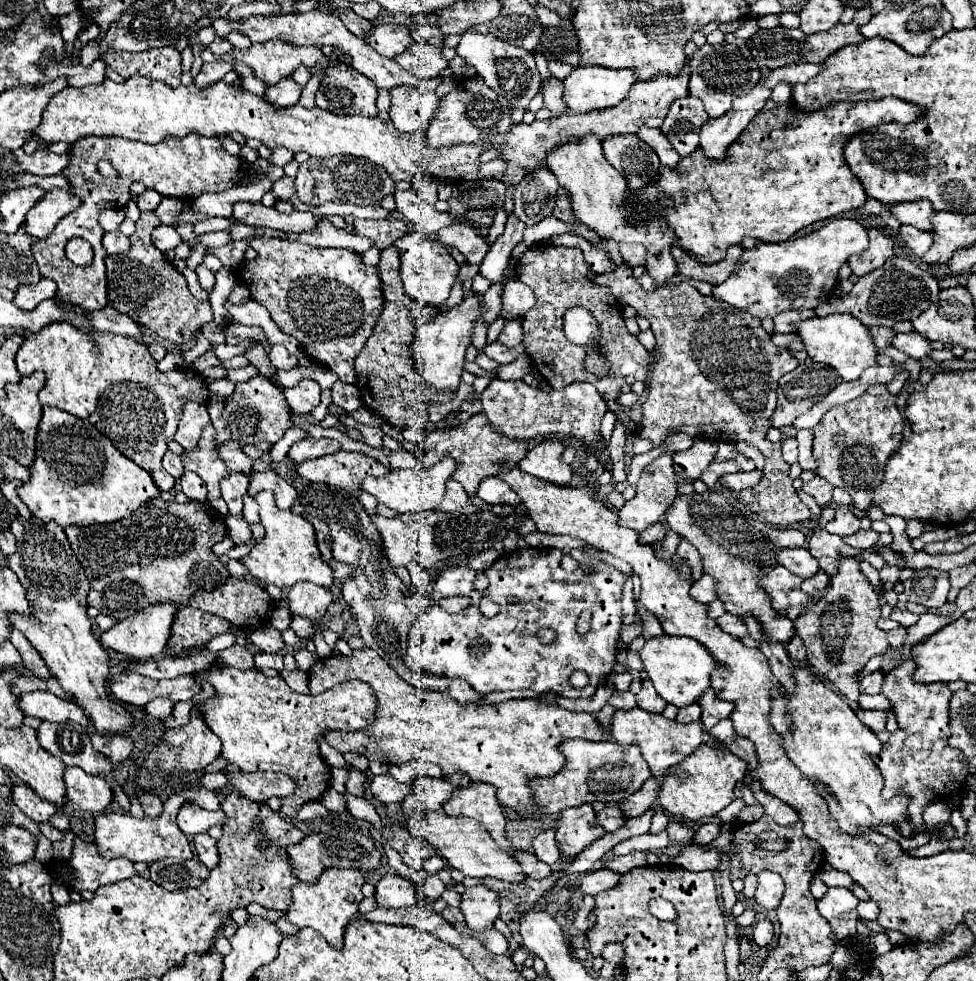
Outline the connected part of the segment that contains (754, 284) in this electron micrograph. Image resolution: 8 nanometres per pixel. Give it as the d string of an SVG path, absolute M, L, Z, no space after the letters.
M835 217L829 223L825 223L821 229L799 237L799 239L789 239L783 243L759 243L755 251L745 251L741 257L741 263L735 267L735 271L729 275L729 279L721 285L713 287L713 297L723 299L725 303L745 309L747 313L765 319L765 317L775 317L781 311L787 309L817 309L819 305L829 302L823 300L823 293L831 294L835 290L838 282L839 267L851 257L859 255L867 249L867 227L863 227L855 219L847 217Z

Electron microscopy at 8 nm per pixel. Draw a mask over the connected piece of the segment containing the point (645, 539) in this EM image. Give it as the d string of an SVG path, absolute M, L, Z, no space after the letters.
M655 523L651 527L647 527L645 531L639 533L639 543L645 543L645 545L655 545L655 543L661 543L665 539L665 525L663 523Z

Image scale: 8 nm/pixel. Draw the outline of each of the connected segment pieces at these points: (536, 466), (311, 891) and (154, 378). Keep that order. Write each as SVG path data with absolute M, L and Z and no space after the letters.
M557 439L543 441L531 451L527 451L527 455L519 461L517 467L537 479L555 483L559 487L567 487L571 481L571 467L561 459L563 449L565 445Z
M327 869L317 883L297 883L293 887L293 905L287 911L287 921L293 923L299 929L311 927L317 933L321 933L331 947L341 949L343 947L343 935L347 923L357 915L359 903L363 901L361 887L365 883L365 877L361 871L355 869Z
M51 323L37 333L25 331L25 343L17 351L17 371L21 375L31 375L33 371L45 371L47 381L39 391L41 405L57 407L79 419L89 421L97 427L111 443L133 463L143 467L157 483L161 491L171 491L175 479L161 467L161 459L167 451L167 441L173 439L177 431L177 419L181 413L181 399L193 399L199 403L209 401L209 389L205 379L193 369L171 369L161 373L155 359L147 353L147 347L133 337L121 337L115 333L97 333L95 337L83 335L79 329L67 323Z

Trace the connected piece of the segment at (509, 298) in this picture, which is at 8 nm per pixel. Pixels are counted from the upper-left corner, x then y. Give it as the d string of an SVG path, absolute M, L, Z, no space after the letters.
M511 279L505 283L503 289L503 309L501 315L505 319L523 319L523 315L535 305L535 295L533 289L521 283L519 279Z

